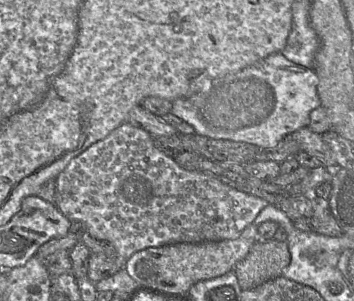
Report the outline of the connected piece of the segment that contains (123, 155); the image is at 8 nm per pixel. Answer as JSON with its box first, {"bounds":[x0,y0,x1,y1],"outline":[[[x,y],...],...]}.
{"bounds":[55,122,269,264],"outline":[[[125,122],[104,139],[90,145],[68,163],[66,168],[56,178],[55,205],[71,222],[80,222],[84,224],[93,237],[110,242],[115,247],[117,256],[120,257],[123,260],[123,264],[125,264],[135,252],[149,247],[159,247],[177,243],[216,242],[235,239],[247,226],[253,223],[256,216],[264,207],[269,205],[269,203],[262,198],[236,190],[216,178],[182,168],[168,153],[165,153],[157,146],[154,138],[149,132]]]}

